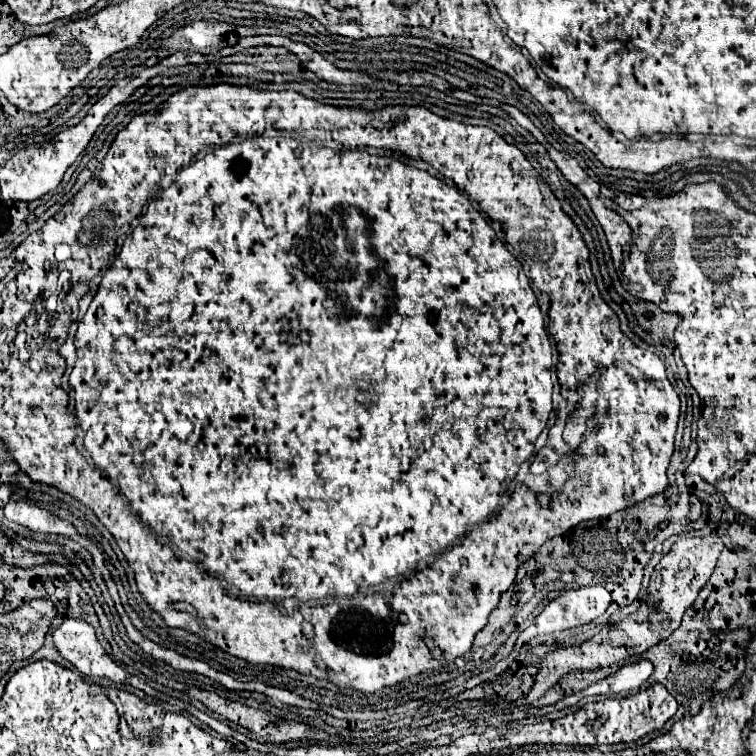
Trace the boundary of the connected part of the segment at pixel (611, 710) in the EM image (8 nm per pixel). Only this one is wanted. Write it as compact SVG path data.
M655 683L645 691L639 691L629 697L605 699L595 705L584 708L561 719L549 721L549 745L565 744L569 747L590 746L597 743L633 743L643 735L661 729L677 711L675 697L667 691L665 685Z

